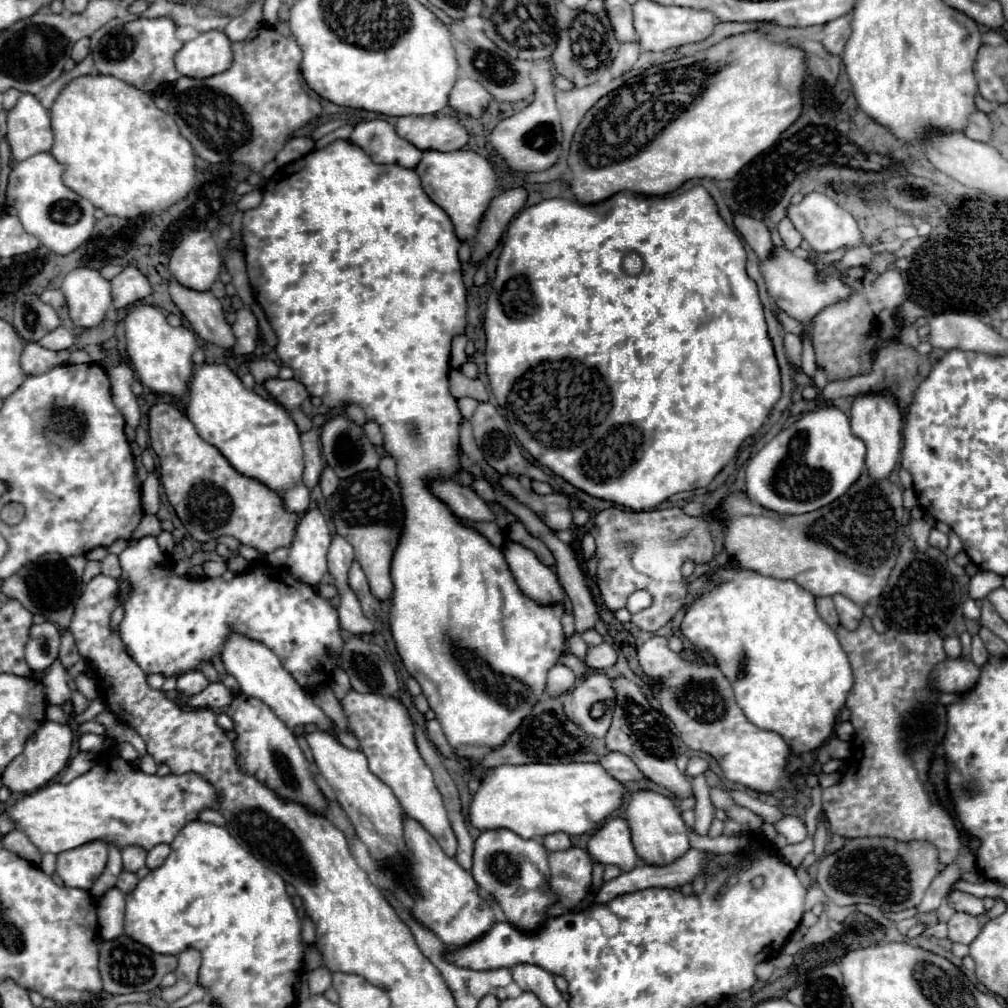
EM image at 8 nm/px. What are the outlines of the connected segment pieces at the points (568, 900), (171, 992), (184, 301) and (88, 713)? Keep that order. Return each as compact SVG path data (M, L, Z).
M569 849L565 853L549 855L551 889L559 895L559 903L549 909L549 915L563 915L581 903L591 889L591 855L583 849Z
M185 949L177 955L177 959L179 959L177 969L175 969L177 983L163 991L163 999L169 1003L183 997L191 987L197 985L197 975L199 975L199 965L201 965L201 955L197 953L197 949Z
M177 281L169 283L169 295L179 311L189 319L193 331L207 343L229 349L235 343L231 325L225 319L219 299L211 291L193 291Z
M97 698L91 701L89 707L83 713L74 716L73 722L80 725L94 719L102 711L109 711L109 706L101 699Z

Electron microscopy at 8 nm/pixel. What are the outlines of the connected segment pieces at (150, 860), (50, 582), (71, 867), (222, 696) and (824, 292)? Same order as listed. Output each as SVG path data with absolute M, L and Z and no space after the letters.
M157 845L157 847L153 847L153 849L147 853L147 869L153 871L153 869L161 867L163 861L167 859L169 851L171 851L169 845Z
M45 555L39 561L31 563L29 567L21 569L21 573L15 573L13 577L5 579L1 583L1 593L5 593L11 599L17 599L25 609L29 609L35 615L43 615L47 621L53 621L61 629L69 629L69 621L73 617L73 609L77 603L77 597L83 591L83 569L87 559L81 557L61 557L61 555Z
M91 841L77 849L69 849L57 855L57 875L67 887L91 889L95 879L103 873L107 863L107 845L103 841Z
M211 683L205 691L199 695L193 695L187 705L189 707L207 707L207 709L221 709L227 707L233 701L233 693L225 689L223 683Z
M775 245L773 253L765 259L759 261L765 285L767 285L767 295L777 303L779 309L783 309L789 317L797 321L809 321L813 315L817 315L825 305L833 305L833 301L845 299L849 295L849 287L837 279L827 279L819 281L815 275L815 269L809 261L799 259L793 255L793 251Z

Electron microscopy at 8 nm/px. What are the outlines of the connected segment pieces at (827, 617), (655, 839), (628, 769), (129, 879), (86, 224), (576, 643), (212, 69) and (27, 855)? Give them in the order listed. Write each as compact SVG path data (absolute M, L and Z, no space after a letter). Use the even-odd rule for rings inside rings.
M815 597L815 605L817 605L817 611L819 611L821 619L823 619L829 627L835 629L835 627L839 625L839 617L837 617L833 599L831 599L831 597Z
M639 791L631 797L625 819L631 829L633 847L647 865L667 865L689 851L687 827L669 797L653 793L653 791Z
M609 753L609 757L605 757L605 761L601 761L601 765L613 777L617 777L621 783L631 783L631 781L643 781L645 779L645 775L639 771L639 767L623 753Z
M123 871L121 875L119 875L119 881L117 881L117 889L121 891L121 893L131 893L135 887L137 887L137 875L135 873L127 873L127 871Z
M41 153L41 155L29 157L21 165L15 165L9 173L9 179L7 179L7 205L5 205L5 211L9 215L19 217L23 229L29 235L35 235L41 241L41 245L45 245L55 255L67 255L67 253L75 251L81 243L85 243L91 237L93 223L95 223L95 217L93 217L95 207L89 201L81 199L75 191L71 191L63 183L63 173L65 173L65 165L55 161L51 155ZM63 199L73 201L81 209L81 217L75 223L55 223L49 217L49 209L57 201L63 201Z
M575 633L571 637L565 637L565 651L567 653L573 653L581 659L581 657L585 657L585 649L587 649L587 643L581 639L579 633Z
M221 31L199 33L175 55L175 67L185 77L211 77L229 69L233 59L231 41Z
M19 829L11 831L9 835L5 835L5 837L3 837L3 845L5 845L9 851L17 853L19 857L23 857L23 859L27 859L27 861L31 861L31 863L39 863L39 861L41 861L41 853L37 851L37 847L35 847L35 845L29 841L29 837L27 837L23 831L19 831Z

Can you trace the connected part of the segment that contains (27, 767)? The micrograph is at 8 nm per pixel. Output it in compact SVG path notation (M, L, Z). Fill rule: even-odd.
M45 721L41 729L27 741L21 755L17 755L5 769L1 781L3 785L13 793L33 793L41 789L47 781L51 781L69 761L71 755L71 743L73 743L73 731L69 725Z

